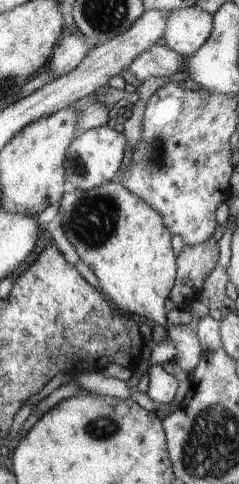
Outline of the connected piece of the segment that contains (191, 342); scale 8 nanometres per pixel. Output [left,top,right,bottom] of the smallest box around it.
[166,325,204,372]

